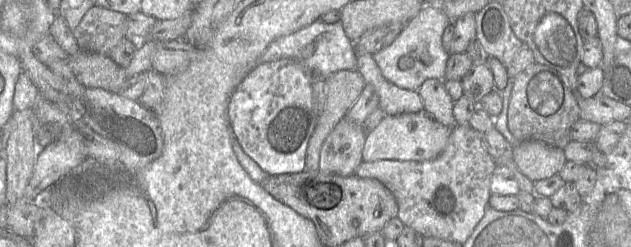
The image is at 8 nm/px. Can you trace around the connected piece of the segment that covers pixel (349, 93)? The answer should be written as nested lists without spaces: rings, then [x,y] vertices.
[[[357,69],[340,70],[326,79],[326,102],[308,143],[304,170],[318,170],[323,142],[346,116],[365,86],[366,82]]]

